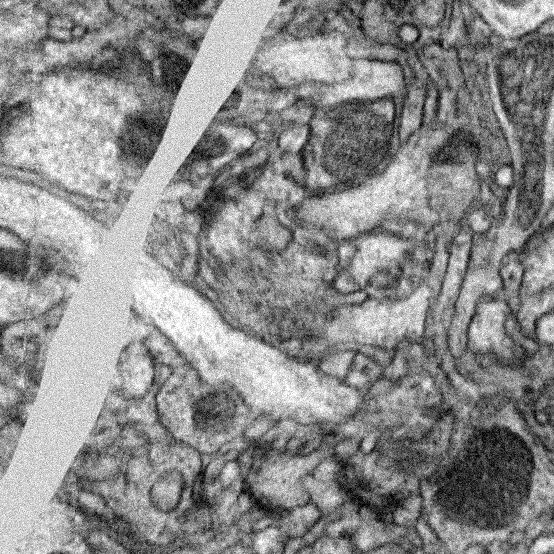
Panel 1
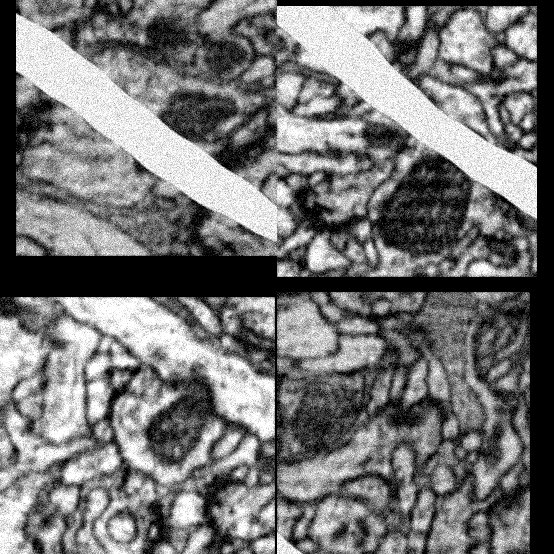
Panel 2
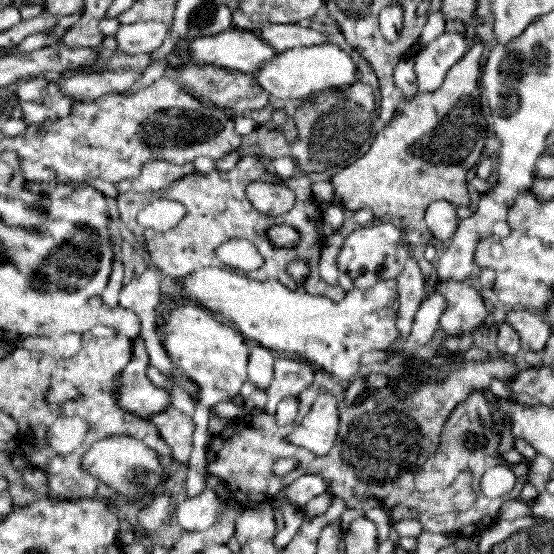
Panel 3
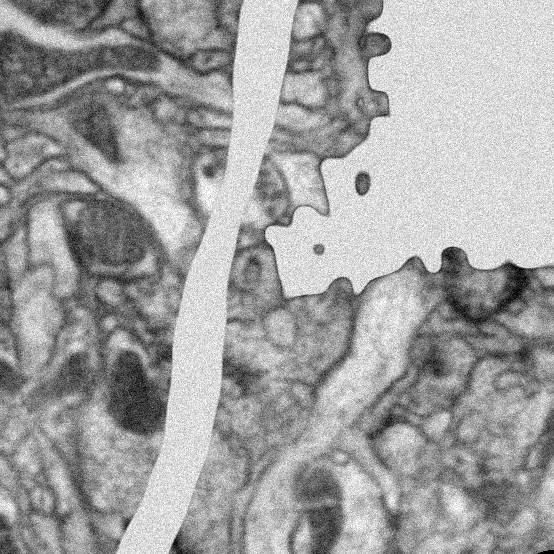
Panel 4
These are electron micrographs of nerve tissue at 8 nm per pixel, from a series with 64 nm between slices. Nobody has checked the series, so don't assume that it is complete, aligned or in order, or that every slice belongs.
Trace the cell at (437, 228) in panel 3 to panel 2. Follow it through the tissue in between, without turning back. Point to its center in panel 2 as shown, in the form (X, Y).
(444, 479)

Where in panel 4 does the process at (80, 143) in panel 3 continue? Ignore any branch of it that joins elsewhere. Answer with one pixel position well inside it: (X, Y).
(136, 458)

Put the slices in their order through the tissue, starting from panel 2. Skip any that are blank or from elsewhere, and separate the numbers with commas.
2, 1, 4, 3

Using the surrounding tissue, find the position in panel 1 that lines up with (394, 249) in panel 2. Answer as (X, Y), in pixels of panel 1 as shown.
(451, 525)

